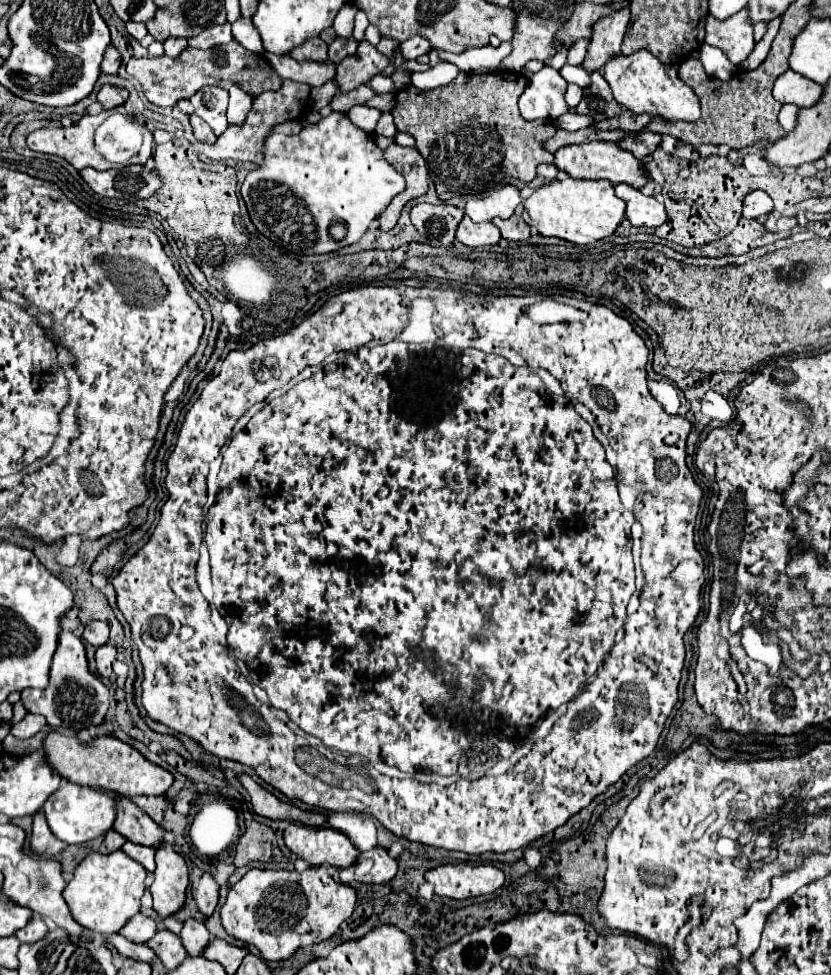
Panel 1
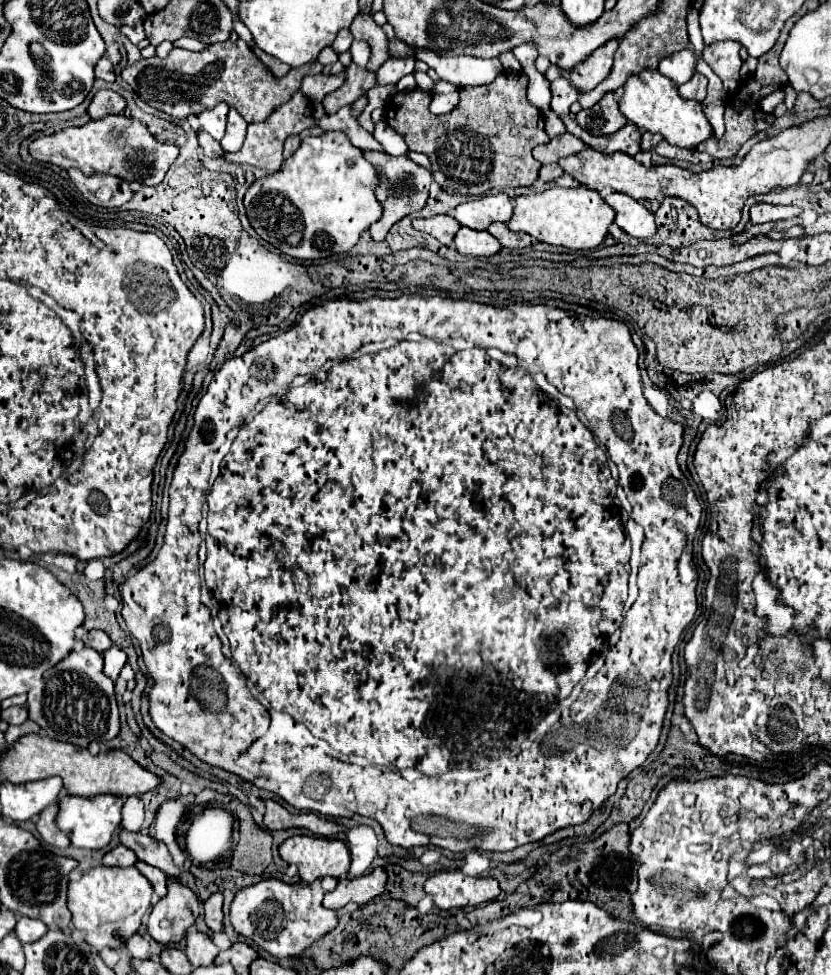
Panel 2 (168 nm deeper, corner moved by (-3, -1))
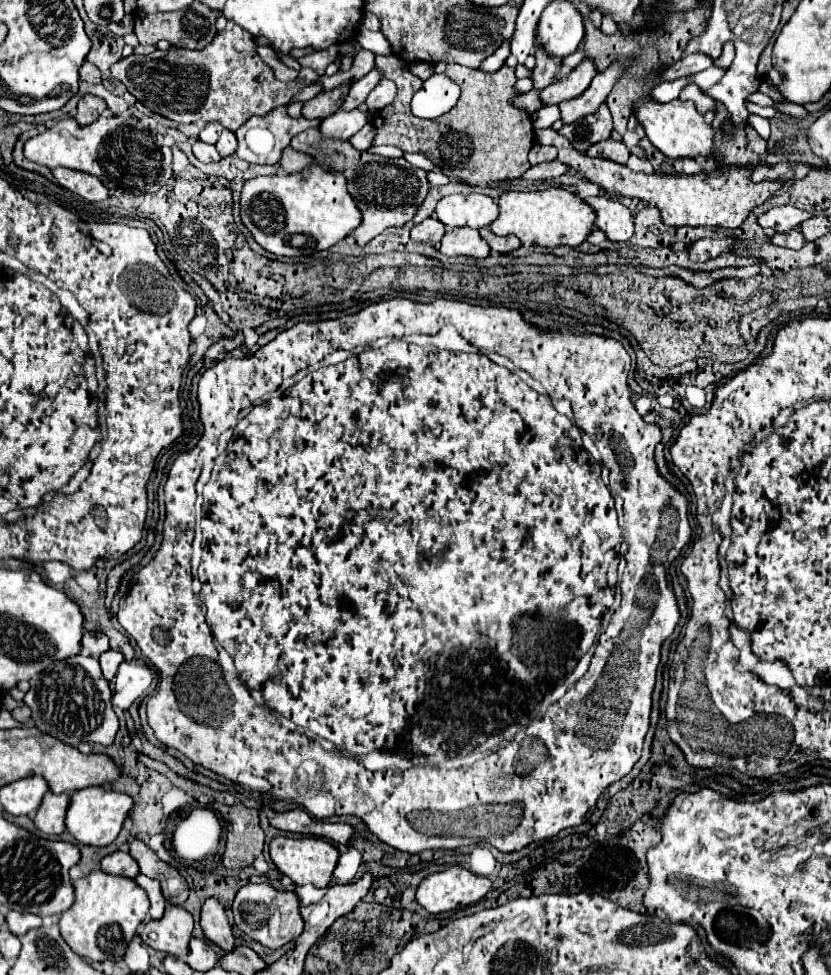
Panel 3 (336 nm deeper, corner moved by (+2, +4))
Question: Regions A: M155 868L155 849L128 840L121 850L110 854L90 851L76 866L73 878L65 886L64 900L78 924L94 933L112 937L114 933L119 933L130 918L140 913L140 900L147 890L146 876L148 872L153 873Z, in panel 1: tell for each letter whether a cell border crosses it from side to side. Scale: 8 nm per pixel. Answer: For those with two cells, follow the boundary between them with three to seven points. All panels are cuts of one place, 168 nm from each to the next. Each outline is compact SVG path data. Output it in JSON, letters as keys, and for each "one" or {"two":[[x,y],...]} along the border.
{"A":{"two":[[121,848],[134,859],[147,872]]}}

